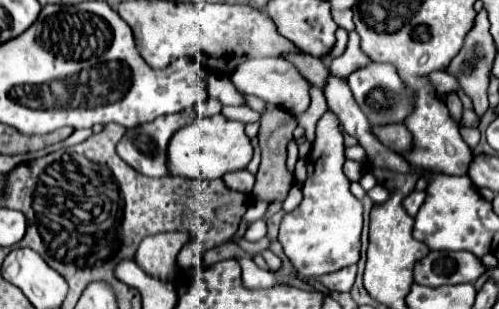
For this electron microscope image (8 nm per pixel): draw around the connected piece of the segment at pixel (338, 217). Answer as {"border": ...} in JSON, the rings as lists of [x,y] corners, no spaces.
{"border":[[[327,110],[317,122],[317,138],[307,158],[307,180],[301,186],[303,200],[293,212],[283,216],[279,226],[283,252],[301,276],[317,278],[359,262],[363,204],[349,192],[351,182],[343,174],[343,148],[339,118]]]}

